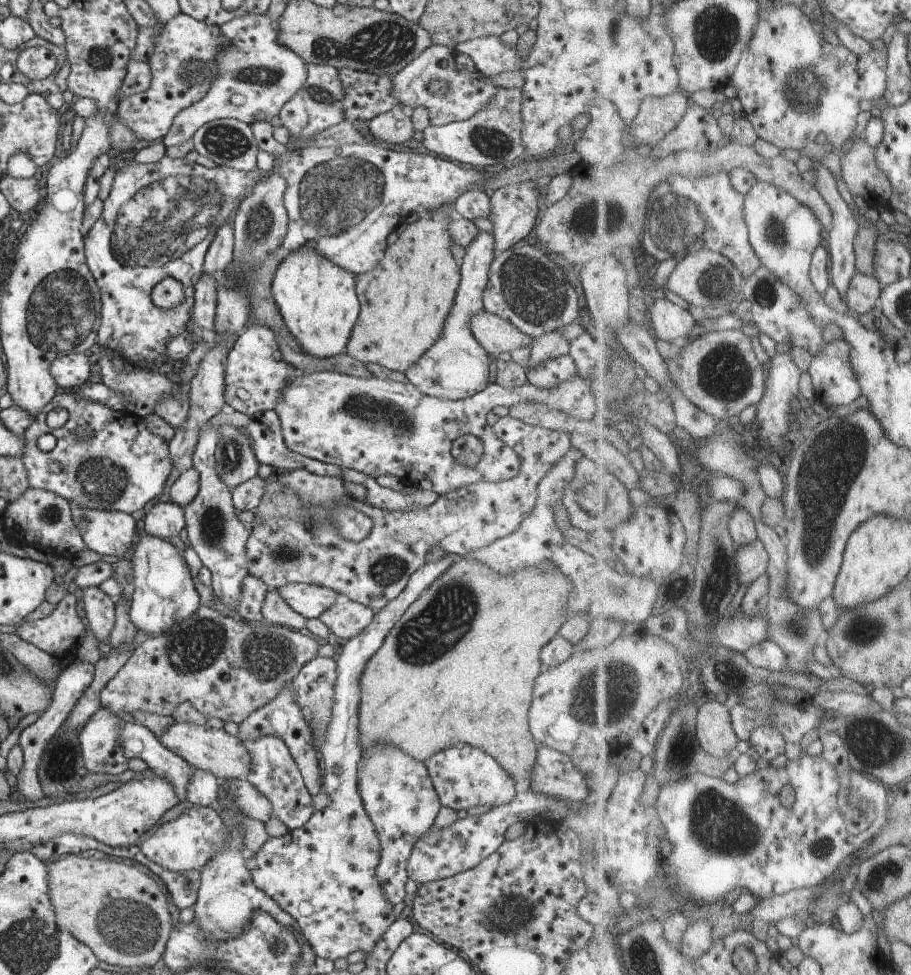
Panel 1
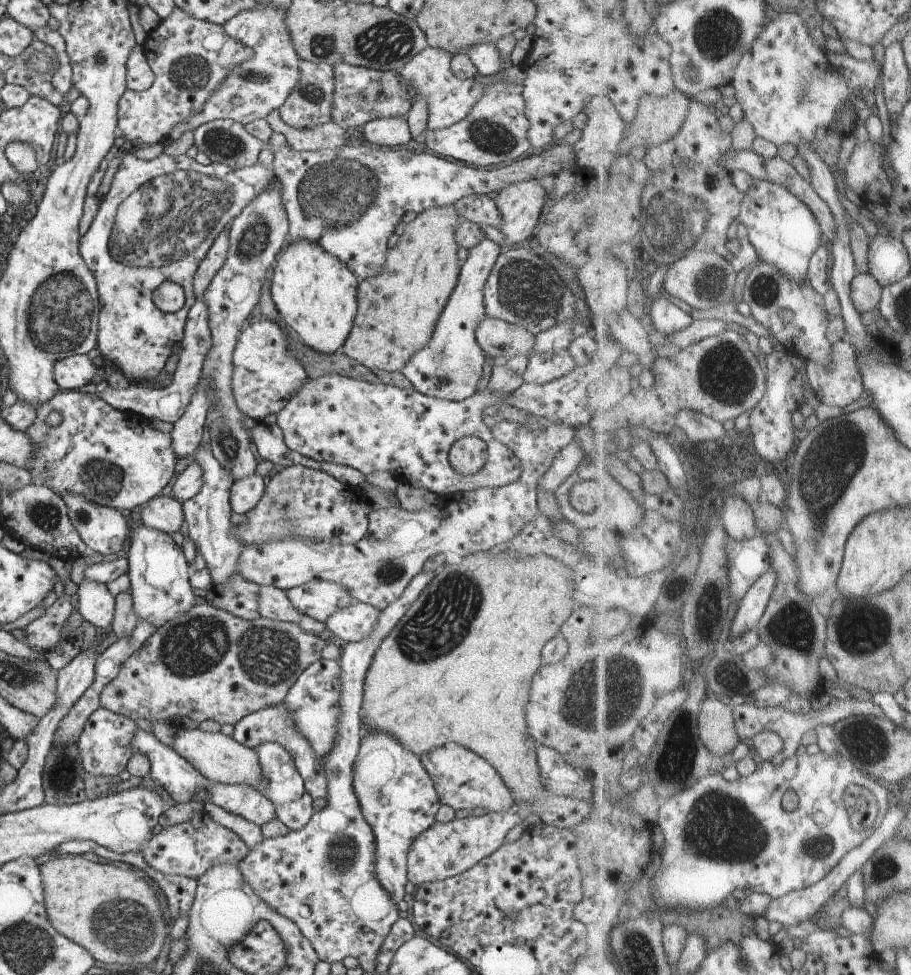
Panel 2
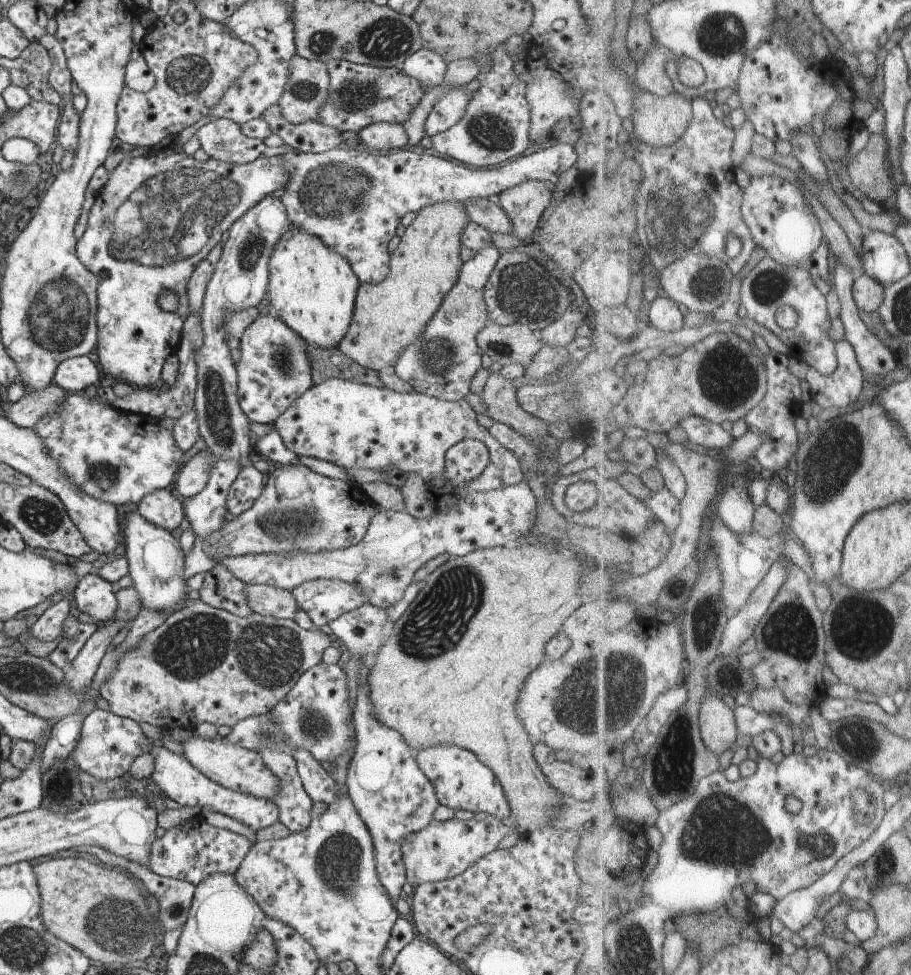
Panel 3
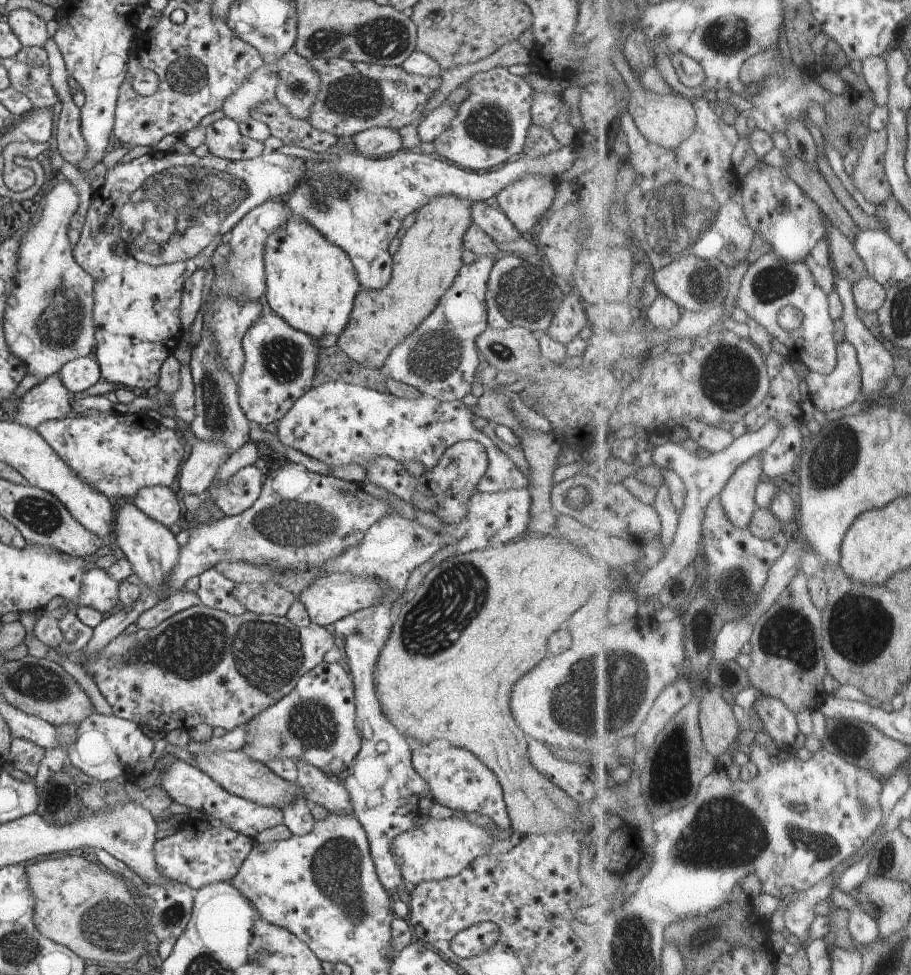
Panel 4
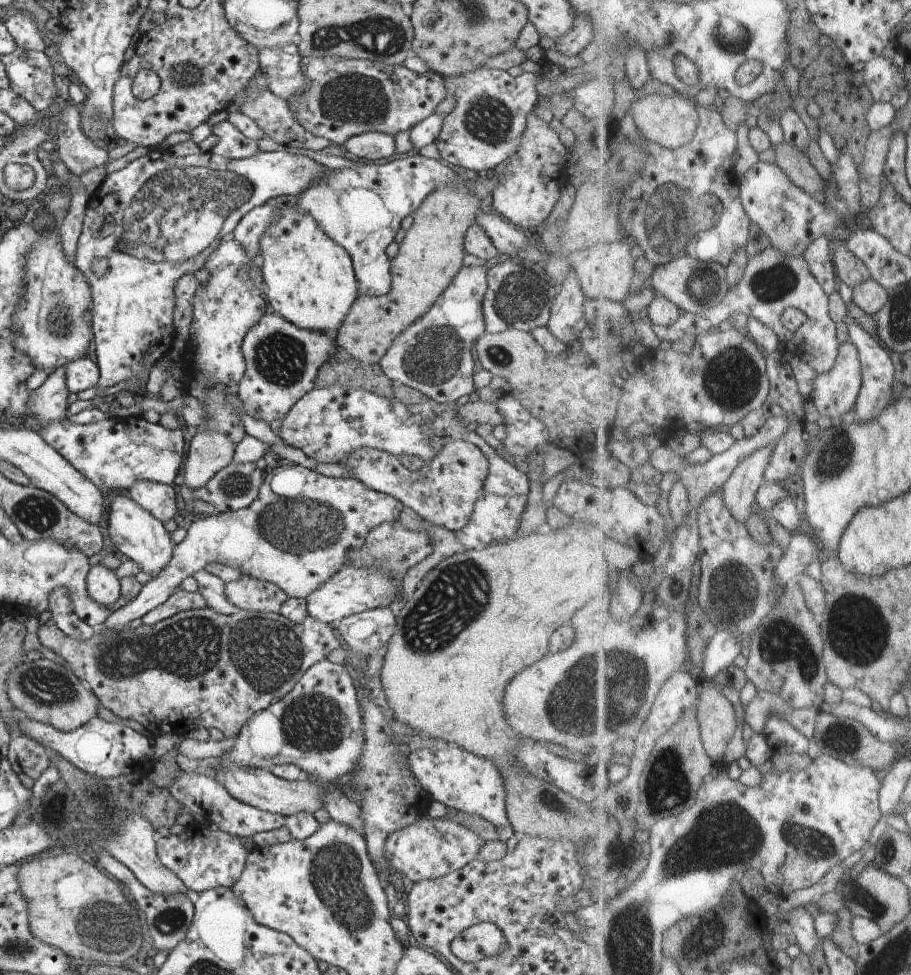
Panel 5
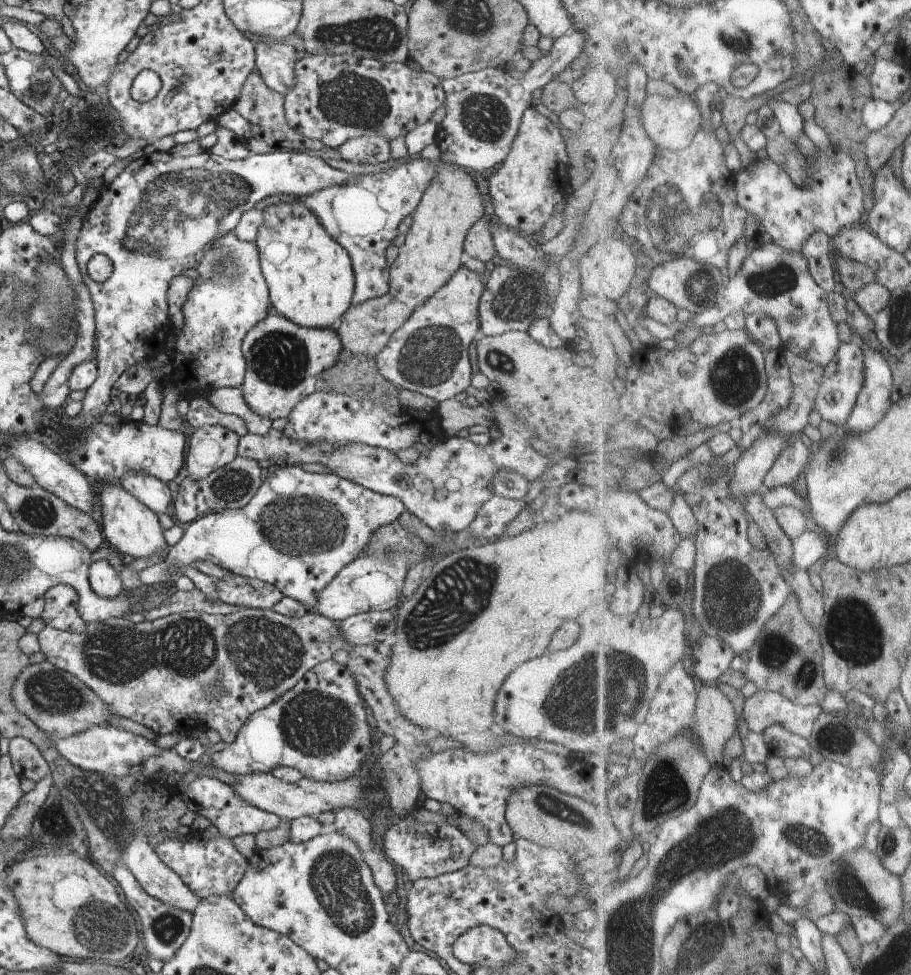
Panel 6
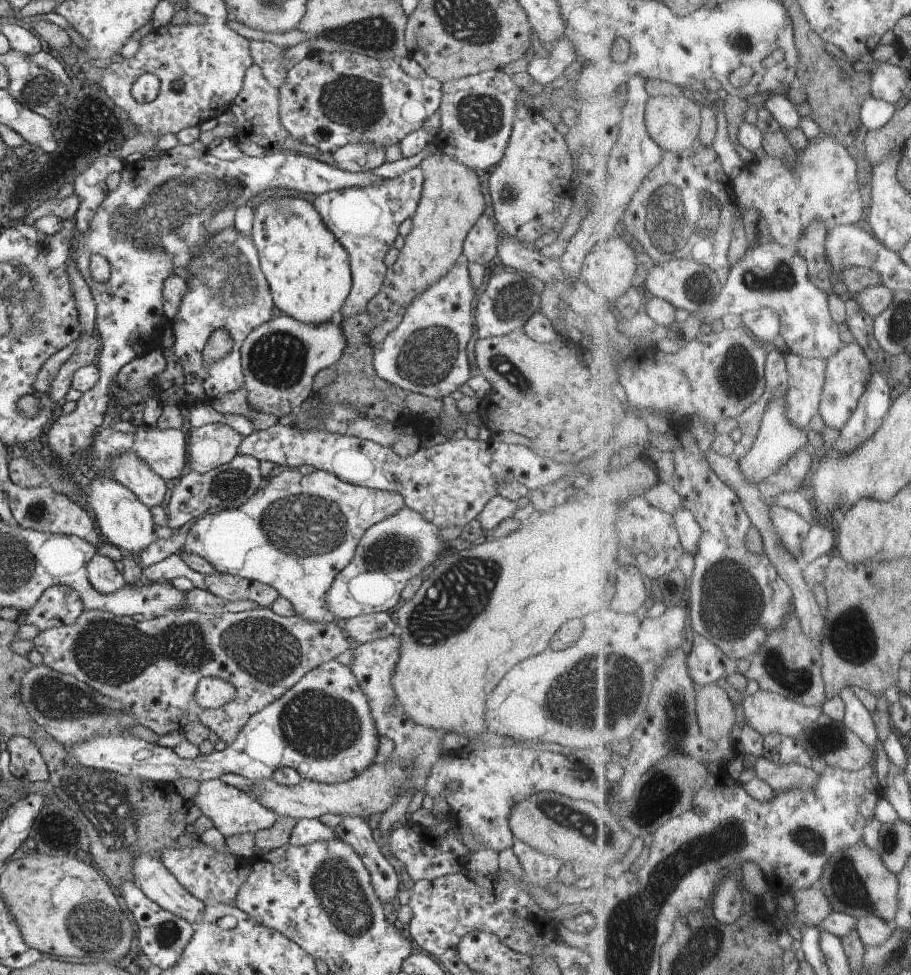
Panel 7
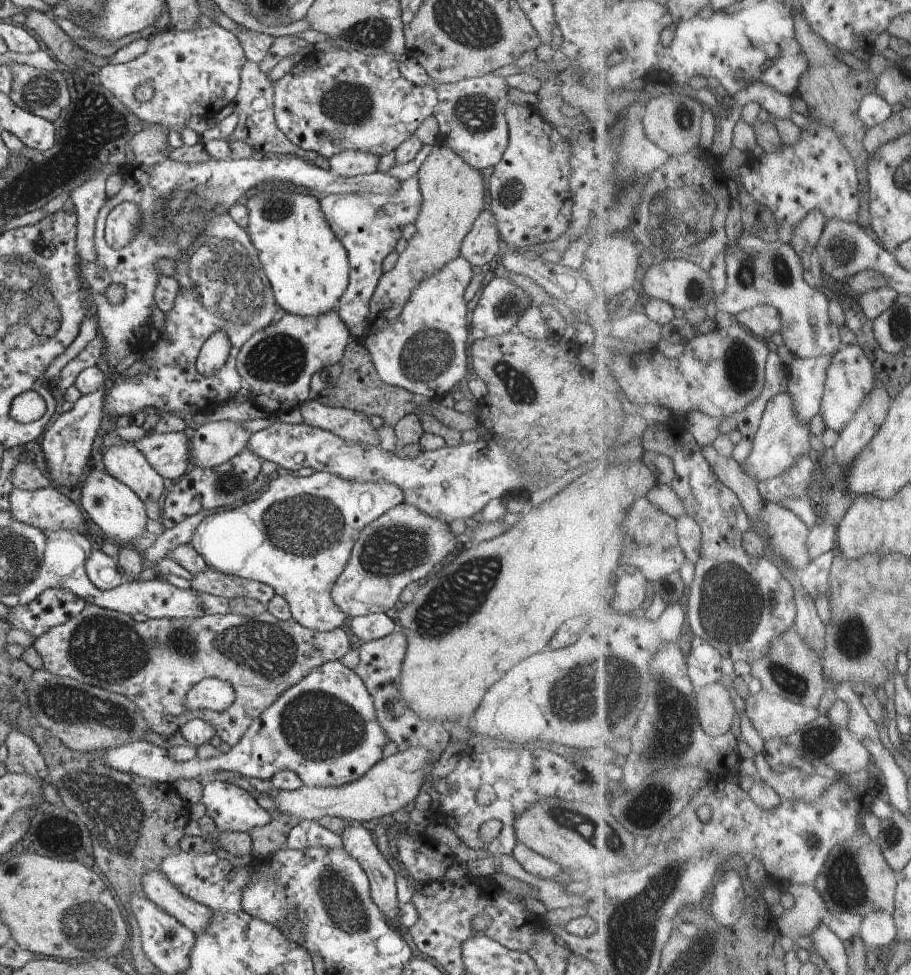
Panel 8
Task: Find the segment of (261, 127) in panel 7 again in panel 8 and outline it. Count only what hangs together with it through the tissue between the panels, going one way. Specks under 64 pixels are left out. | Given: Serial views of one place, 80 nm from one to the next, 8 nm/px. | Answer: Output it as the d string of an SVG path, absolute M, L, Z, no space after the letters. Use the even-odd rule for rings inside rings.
M248 61L244 64L241 72L240 90L232 104L236 106L238 112L238 126L228 136L228 143L232 144L234 141L242 140L248 146L253 146L259 154L267 156L295 155L310 162L319 156L316 152L306 151L295 146L278 129L274 115L274 86L270 82L268 74L264 74L260 70L258 63Z

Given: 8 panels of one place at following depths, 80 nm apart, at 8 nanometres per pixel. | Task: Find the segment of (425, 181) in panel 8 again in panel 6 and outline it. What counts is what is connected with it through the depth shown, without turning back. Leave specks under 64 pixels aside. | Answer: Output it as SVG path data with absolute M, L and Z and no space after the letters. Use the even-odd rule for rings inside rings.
M440 159L432 161L435 175L423 192L422 198L411 214L412 226L406 235L404 244L399 248L398 257L389 266L389 290L381 297L367 300L362 304L350 305L343 314L340 327L336 330L339 334L343 348L350 350L354 355L375 356L386 346L394 331L397 331L410 313L429 296L432 296L446 281L462 266L466 258L463 242L471 226L485 216L482 196L478 193L479 180L475 180L461 166L444 162Z

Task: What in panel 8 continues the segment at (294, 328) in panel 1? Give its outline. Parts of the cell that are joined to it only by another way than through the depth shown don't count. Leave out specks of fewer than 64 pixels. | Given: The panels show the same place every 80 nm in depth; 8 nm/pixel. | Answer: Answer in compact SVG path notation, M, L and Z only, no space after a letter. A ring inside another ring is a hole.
M278 188L278 190L260 190L248 200L246 207L249 217L246 232L257 251L260 267L270 284L277 306L288 314L302 318L308 316L316 318L337 309L340 298L349 284L348 256L340 240L326 224L318 200L310 194L286 192Z

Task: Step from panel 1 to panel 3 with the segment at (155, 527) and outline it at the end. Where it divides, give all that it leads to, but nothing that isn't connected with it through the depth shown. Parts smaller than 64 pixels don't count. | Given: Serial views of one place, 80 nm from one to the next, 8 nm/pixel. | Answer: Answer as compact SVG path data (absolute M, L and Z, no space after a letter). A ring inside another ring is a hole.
M169 488L144 495L138 502L137 510L146 520L170 532L186 525L184 502Z

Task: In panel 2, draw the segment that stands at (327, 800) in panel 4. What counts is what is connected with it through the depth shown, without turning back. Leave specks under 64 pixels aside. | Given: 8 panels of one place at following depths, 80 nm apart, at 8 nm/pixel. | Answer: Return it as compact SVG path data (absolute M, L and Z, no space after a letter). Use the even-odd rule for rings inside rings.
M283 702L275 707L268 707L261 710L253 716L245 716L234 725L234 732L231 736L240 744L251 749L264 743L278 743L292 755L296 768L304 781L305 790L308 791L308 794L313 800L316 800L316 798L327 798L328 781L323 766L324 762L314 752L306 737L302 736L300 731L295 727L294 721L291 719L291 714L287 711Z

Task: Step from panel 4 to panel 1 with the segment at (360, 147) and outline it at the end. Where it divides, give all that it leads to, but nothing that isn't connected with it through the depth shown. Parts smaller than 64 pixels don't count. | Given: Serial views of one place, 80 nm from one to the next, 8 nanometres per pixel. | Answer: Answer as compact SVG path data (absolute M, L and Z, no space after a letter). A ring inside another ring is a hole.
M404 106L370 119L368 128L374 138L391 147L403 147L415 131L409 111Z

